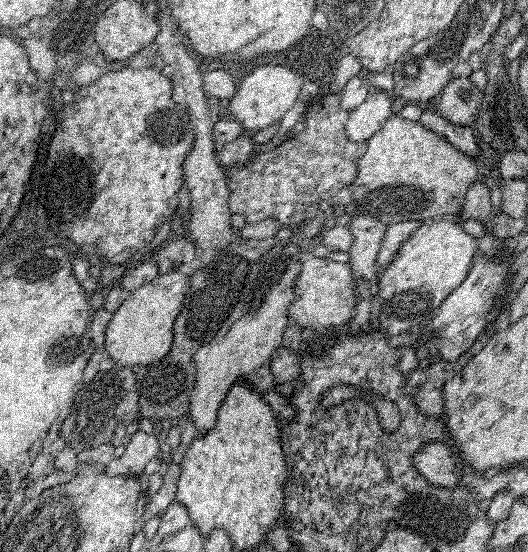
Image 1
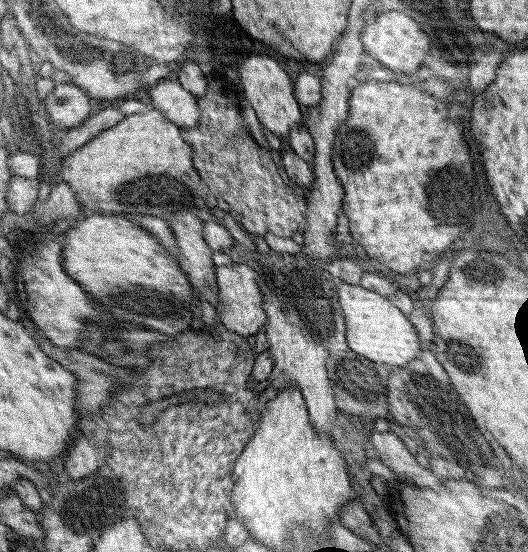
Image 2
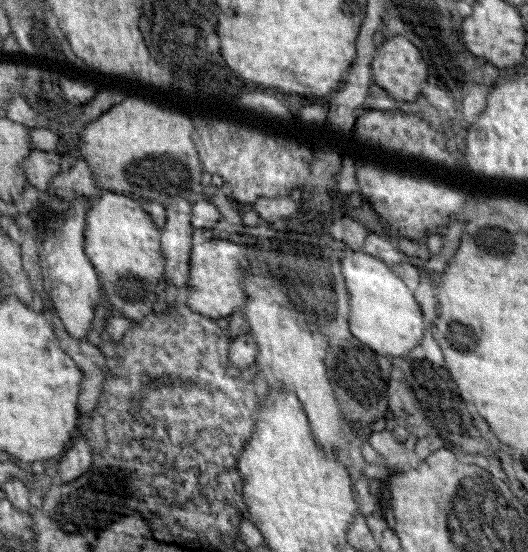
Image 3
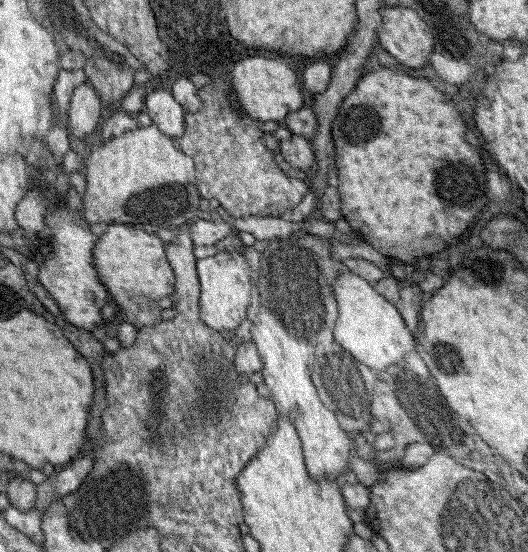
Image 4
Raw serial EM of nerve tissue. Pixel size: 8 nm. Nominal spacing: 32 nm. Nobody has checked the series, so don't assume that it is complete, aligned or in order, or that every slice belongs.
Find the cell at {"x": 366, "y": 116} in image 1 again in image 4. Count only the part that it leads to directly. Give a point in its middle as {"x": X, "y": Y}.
{"x": 162, "y": 107}

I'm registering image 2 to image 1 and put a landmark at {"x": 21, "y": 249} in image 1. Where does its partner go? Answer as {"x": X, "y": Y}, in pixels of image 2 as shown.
{"x": 497, "y": 250}

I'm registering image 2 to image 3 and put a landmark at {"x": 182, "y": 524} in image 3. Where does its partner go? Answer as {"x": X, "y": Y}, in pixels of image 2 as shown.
{"x": 175, "y": 535}

